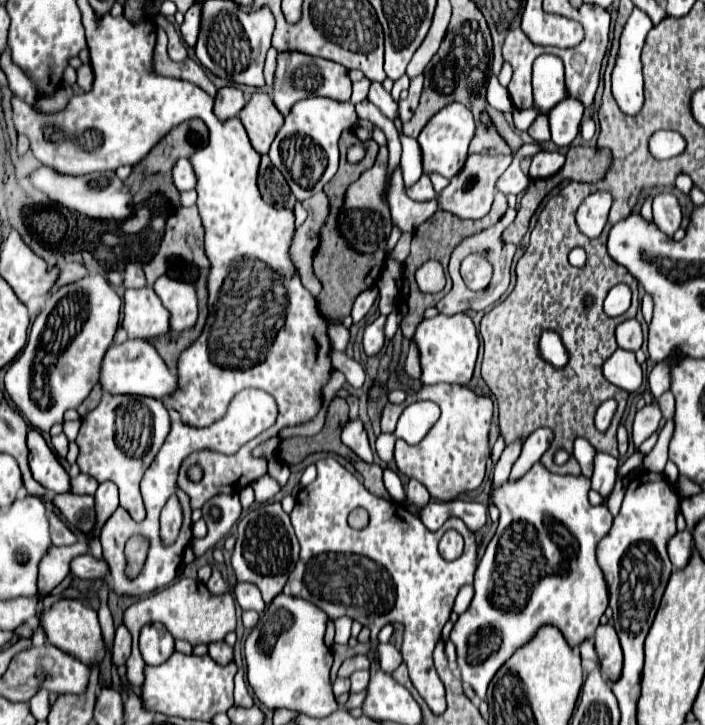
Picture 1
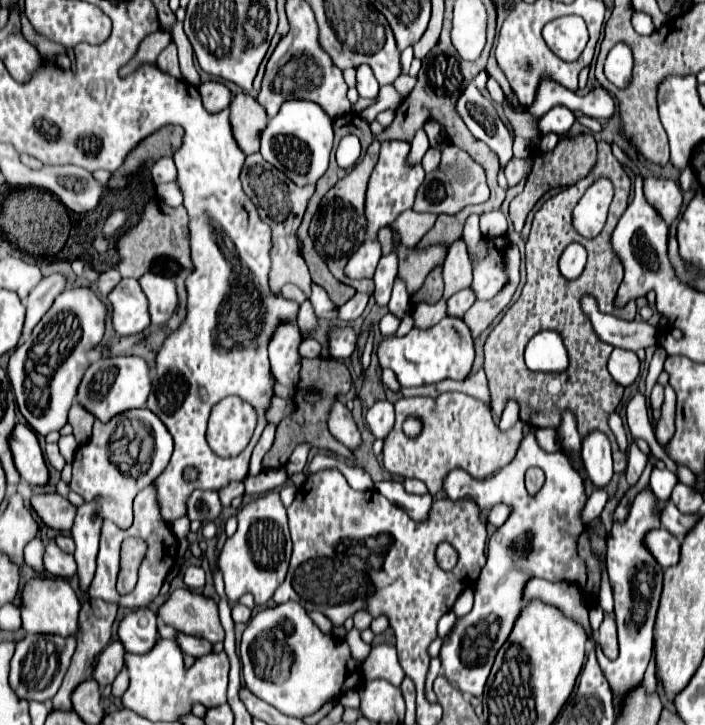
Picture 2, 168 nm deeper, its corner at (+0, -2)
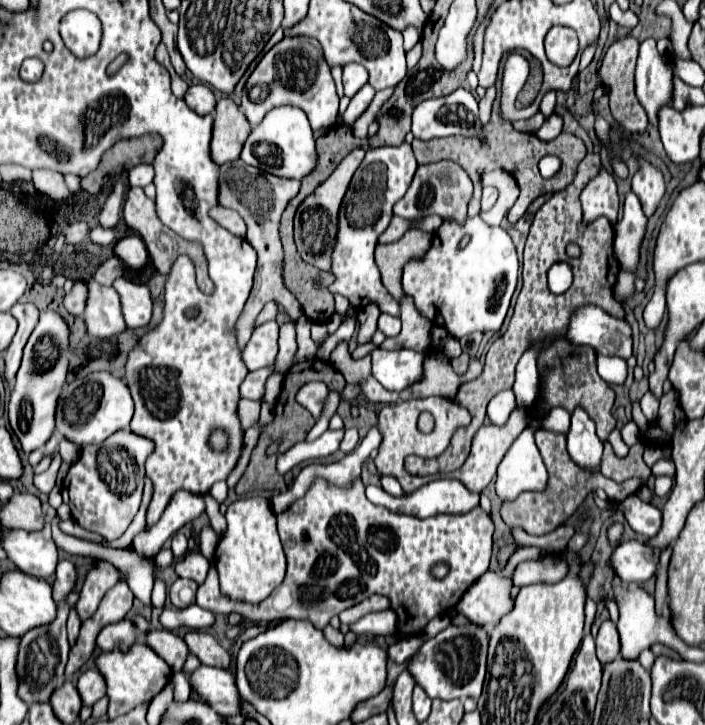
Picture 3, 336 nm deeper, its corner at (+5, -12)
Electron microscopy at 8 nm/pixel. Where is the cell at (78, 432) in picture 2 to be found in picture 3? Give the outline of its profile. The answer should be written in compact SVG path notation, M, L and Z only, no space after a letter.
M62 440L62 442L60 442L60 456L62 456L64 462L72 464L72 462L76 460L78 452L80 452L80 446L76 446L76 444L68 442L68 440Z

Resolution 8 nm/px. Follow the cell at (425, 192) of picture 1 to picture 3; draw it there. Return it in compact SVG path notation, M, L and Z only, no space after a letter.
M402 142L400 146L382 146L368 150L356 174L352 176L352 182L346 190L338 214L338 232L332 250L332 272L336 274L336 282L332 286L338 294L350 300L350 306L354 310L362 310L368 304L376 304L380 312L400 316L398 302L388 294L388 290L380 282L380 272L374 264L374 248L378 236L390 224L392 206L408 190L408 184L412 182L416 168L418 162L412 154L410 144Z

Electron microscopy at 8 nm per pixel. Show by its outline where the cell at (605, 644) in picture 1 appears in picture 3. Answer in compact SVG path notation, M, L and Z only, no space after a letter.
M604 620L596 636L596 656L604 664L608 660L614 660L618 654L620 654L620 640L616 624L612 620Z

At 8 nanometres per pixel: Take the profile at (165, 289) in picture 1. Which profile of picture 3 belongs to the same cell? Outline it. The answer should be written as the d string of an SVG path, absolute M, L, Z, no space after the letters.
M116 278L112 288L120 294L122 316L128 328L142 328L152 316L152 298L146 286L134 284L126 278Z

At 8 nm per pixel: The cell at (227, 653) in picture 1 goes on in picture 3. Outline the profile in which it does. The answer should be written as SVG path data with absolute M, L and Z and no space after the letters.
M148 630L146 636L144 636L144 642L160 658L164 658L174 672L182 670L182 664L184 664L186 656L188 656L188 648L186 648L182 638L178 638L170 630Z

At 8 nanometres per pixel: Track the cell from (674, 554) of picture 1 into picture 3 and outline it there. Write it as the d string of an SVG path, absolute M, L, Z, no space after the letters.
M630 540L612 552L610 566L624 584L644 584L654 576L658 556L660 552L652 552L642 540Z

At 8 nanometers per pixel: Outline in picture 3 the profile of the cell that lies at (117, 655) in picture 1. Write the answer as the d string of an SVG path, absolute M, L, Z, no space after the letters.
M92 668L88 672L84 672L76 684L82 704L84 706L92 706L94 702L98 702L102 696L106 696L106 688L104 688L104 678L100 678L100 674Z

